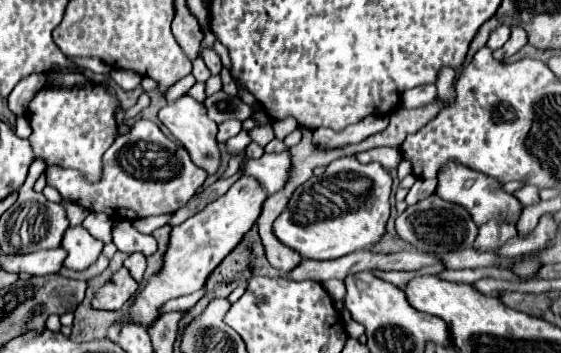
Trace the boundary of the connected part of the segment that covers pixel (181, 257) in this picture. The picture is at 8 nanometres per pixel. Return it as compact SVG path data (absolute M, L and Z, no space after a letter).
M240 177L222 197L208 203L200 213L186 219L182 225L174 227L170 233L170 247L164 255L164 267L154 275L148 285L140 291L130 309L130 321L150 325L158 317L158 309L172 297L190 295L206 283L206 277L214 267L240 243L244 233L258 219L262 203L268 195L260 183L252 177Z

